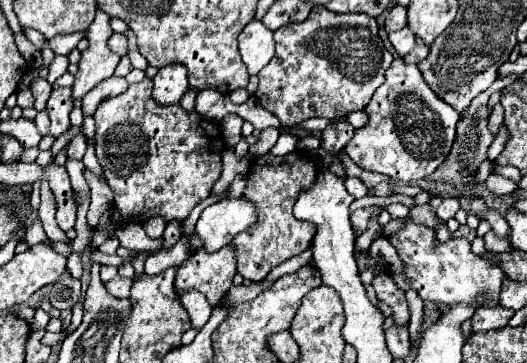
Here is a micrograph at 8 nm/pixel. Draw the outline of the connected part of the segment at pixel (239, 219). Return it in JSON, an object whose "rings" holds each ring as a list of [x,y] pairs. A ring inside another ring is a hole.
{"rings":[[[247,197],[223,199],[201,213],[195,233],[203,239],[203,247],[213,253],[229,245],[237,233],[245,231],[255,221],[257,211]]]}

